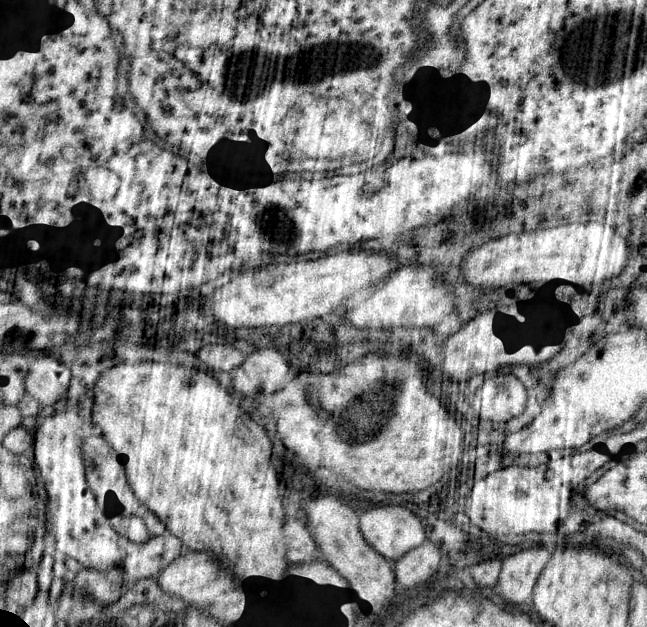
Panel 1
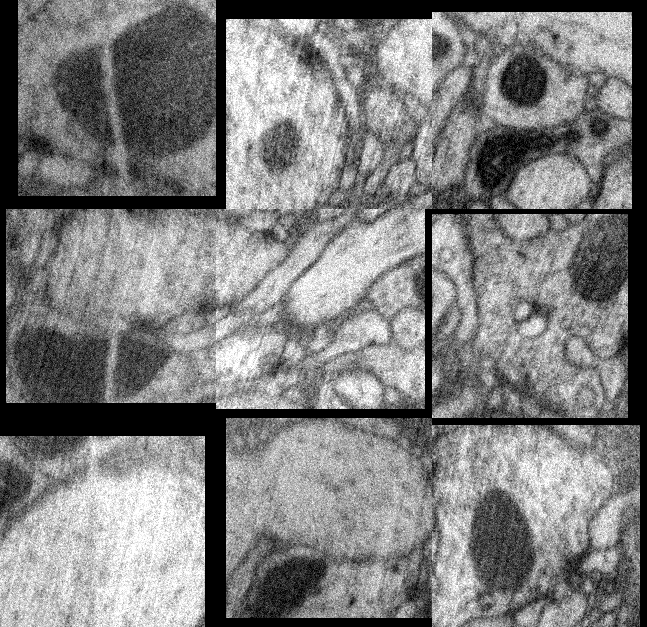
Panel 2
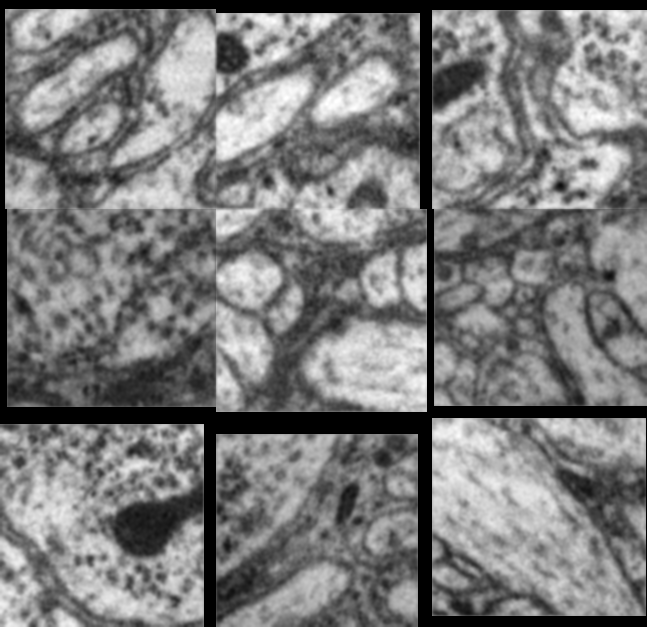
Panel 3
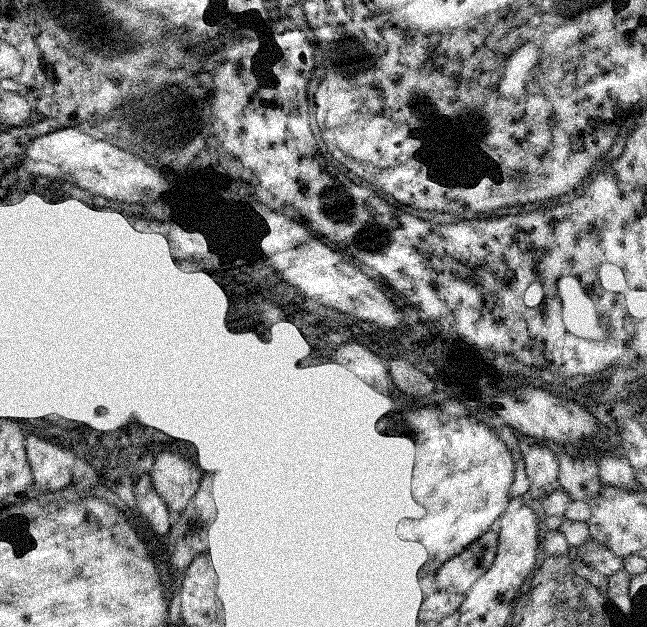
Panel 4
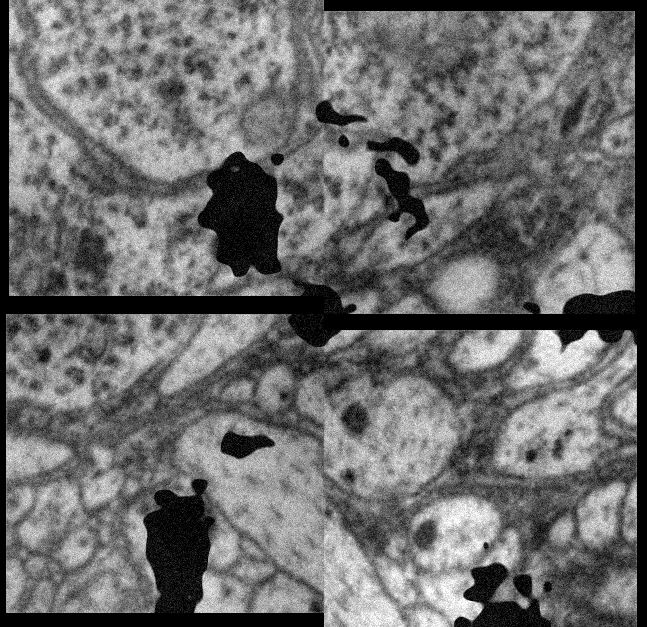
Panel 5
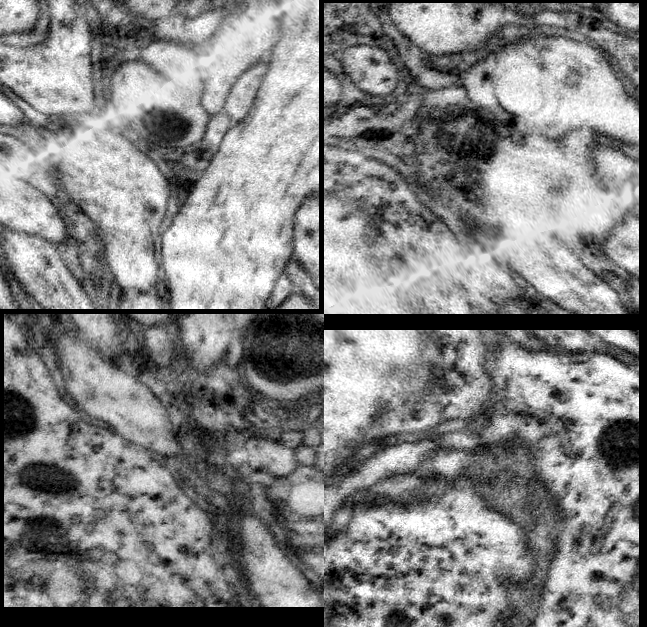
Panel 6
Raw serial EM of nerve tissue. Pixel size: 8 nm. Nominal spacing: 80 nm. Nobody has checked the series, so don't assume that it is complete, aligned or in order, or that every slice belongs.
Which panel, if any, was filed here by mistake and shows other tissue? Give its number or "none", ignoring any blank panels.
2

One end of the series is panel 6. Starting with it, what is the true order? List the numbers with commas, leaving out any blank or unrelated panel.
6, 5, 3, 1, 4

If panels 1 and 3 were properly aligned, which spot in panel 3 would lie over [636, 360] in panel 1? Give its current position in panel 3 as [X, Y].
[212, 31]

